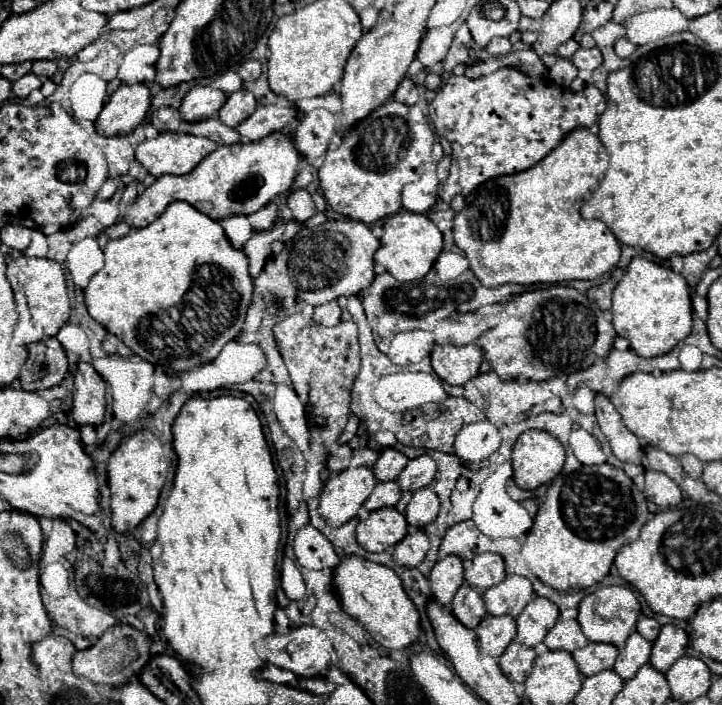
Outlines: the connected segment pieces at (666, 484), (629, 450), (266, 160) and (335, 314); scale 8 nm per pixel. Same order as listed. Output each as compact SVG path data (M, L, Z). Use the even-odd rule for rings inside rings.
M646 469L646 493L662 507L674 507L680 503L680 485L662 471Z
M596 393L594 403L596 403L594 415L598 419L598 427L606 435L612 453L622 461L638 461L642 451L642 439L630 433L630 429L626 429L622 415L618 413L612 399L604 393Z
M282 131L268 133L258 141L238 139L234 145L218 145L190 173L158 177L130 207L130 225L146 227L154 223L174 201L194 205L194 209L206 213L214 221L222 221L230 215L256 213L268 203L276 201L280 195L290 193L300 169L300 161L302 153L298 153L298 145L294 145L292 135Z
M330 301L330 303L324 303L324 305L316 305L312 319L318 321L318 323L322 323L322 325L332 327L332 325L340 323L340 311L342 309L338 307L338 303Z

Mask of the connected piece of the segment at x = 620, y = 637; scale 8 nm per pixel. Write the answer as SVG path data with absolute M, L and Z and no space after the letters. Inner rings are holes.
M608 585L598 591L586 595L578 607L578 621L582 631L592 641L610 641L614 645L622 645L626 637L636 629L636 621L642 617L642 607L638 595L632 587L624 585Z

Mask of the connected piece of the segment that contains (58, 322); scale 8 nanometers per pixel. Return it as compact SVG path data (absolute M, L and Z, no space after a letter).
M18 255L6 265L6 277L14 289L16 305L18 305L18 325L14 329L14 343L16 345L32 345L44 337L58 335L60 327L70 321L70 297L68 297L68 283L64 267L48 257L26 257Z

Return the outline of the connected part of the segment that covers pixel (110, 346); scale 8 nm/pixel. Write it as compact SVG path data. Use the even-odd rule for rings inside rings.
M108 333L108 335L106 335L104 349L106 349L108 353L112 353L112 355L124 355L124 357L134 355L134 351L132 351L120 337L114 337L114 333Z

